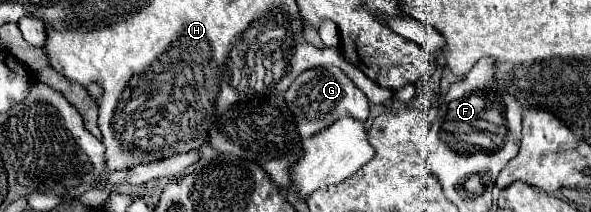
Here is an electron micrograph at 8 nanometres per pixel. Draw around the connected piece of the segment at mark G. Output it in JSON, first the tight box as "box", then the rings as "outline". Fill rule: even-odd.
{"box":[284,67,368,139],"outline":[[[314,67],[306,69],[290,89],[284,93],[286,103],[290,105],[290,111],[294,113],[296,127],[302,139],[308,139],[310,135],[318,133],[322,127],[328,127],[334,123],[334,119],[342,115],[352,115],[356,119],[366,121],[368,119],[368,99],[366,95],[352,83],[352,79],[340,69],[340,67]]]}

